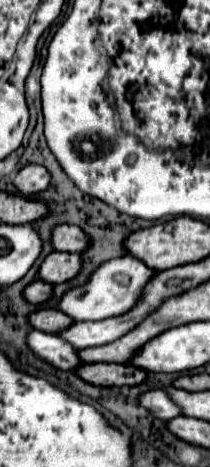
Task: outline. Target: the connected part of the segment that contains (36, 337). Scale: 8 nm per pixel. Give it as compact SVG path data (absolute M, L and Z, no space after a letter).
M32 331L28 335L28 345L36 355L40 355L42 359L46 359L50 365L54 365L58 369L72 371L82 365L78 349L74 345L70 345L66 339L62 339L60 335L56 337L52 333Z

